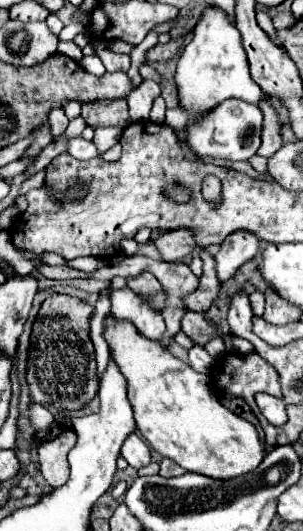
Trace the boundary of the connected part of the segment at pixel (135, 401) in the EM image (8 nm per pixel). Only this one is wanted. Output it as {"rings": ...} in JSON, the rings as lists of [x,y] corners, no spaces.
{"rings":[[[112,313],[104,317],[102,337],[110,347],[110,357],[118,365],[120,373],[126,377],[136,427],[156,453],[176,461],[190,473],[200,473],[214,479],[240,477],[260,465],[264,457],[264,447],[260,443],[256,427],[246,419],[238,417],[234,411],[230,411],[216,399],[210,375],[196,373],[188,363],[176,359],[170,349],[162,349],[160,341],[150,341],[148,337],[142,337],[142,333],[138,333],[138,329],[130,325],[130,321],[118,321]]]}

